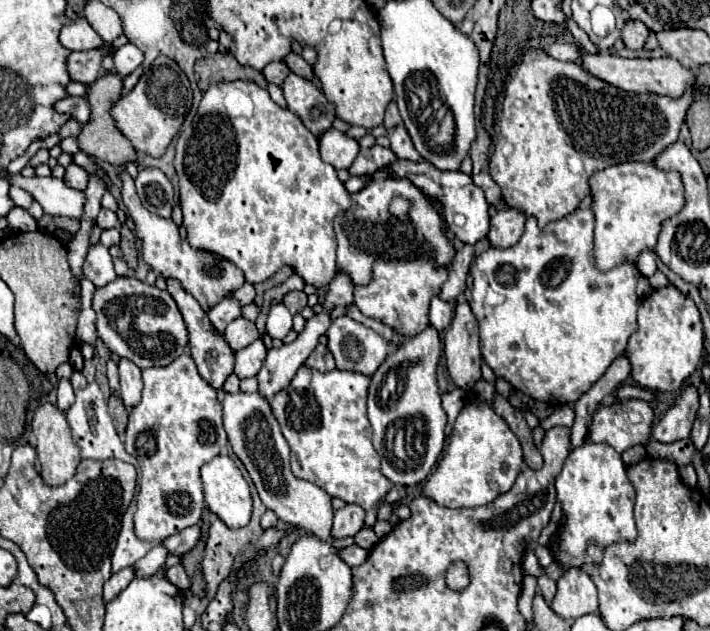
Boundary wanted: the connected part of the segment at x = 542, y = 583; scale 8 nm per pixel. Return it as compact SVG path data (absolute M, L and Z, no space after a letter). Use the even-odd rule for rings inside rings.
M541 574L541 576L537 578L537 584L539 584L539 590L541 590L543 598L551 604L551 600L553 600L553 596L555 596L555 590L557 590L557 582L551 580L551 578L547 578L545 574Z

